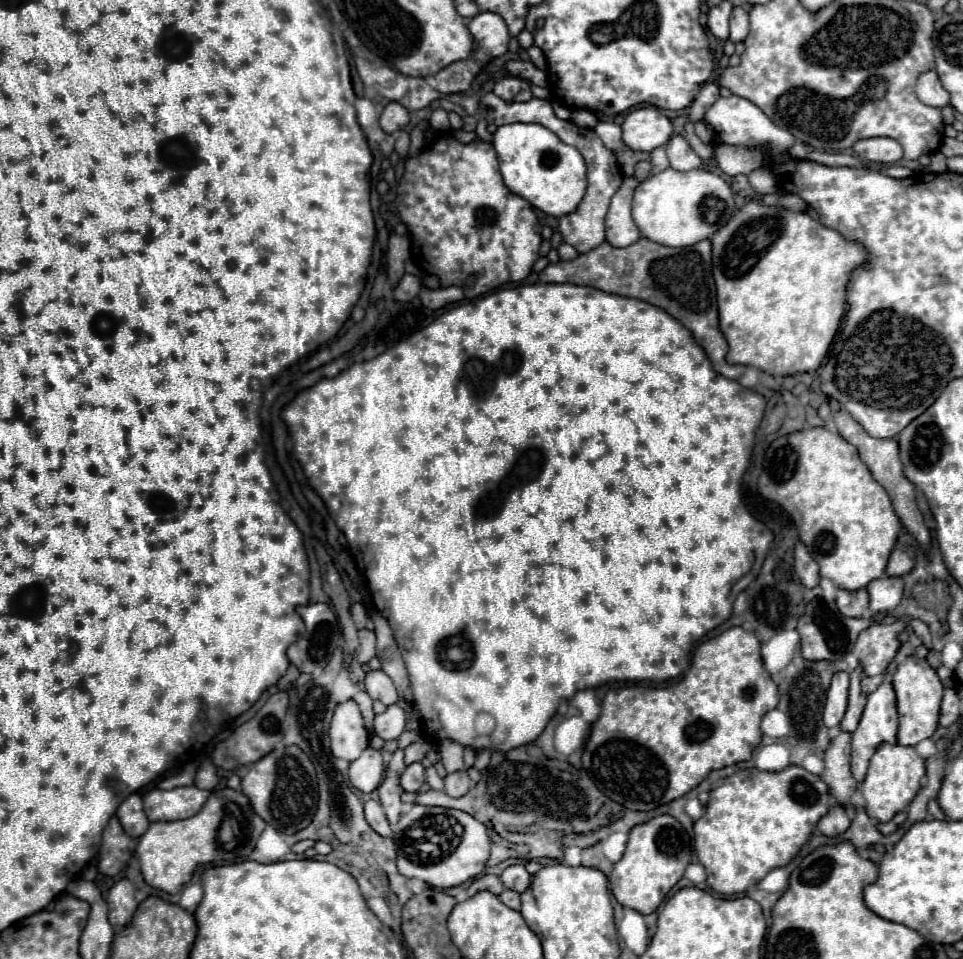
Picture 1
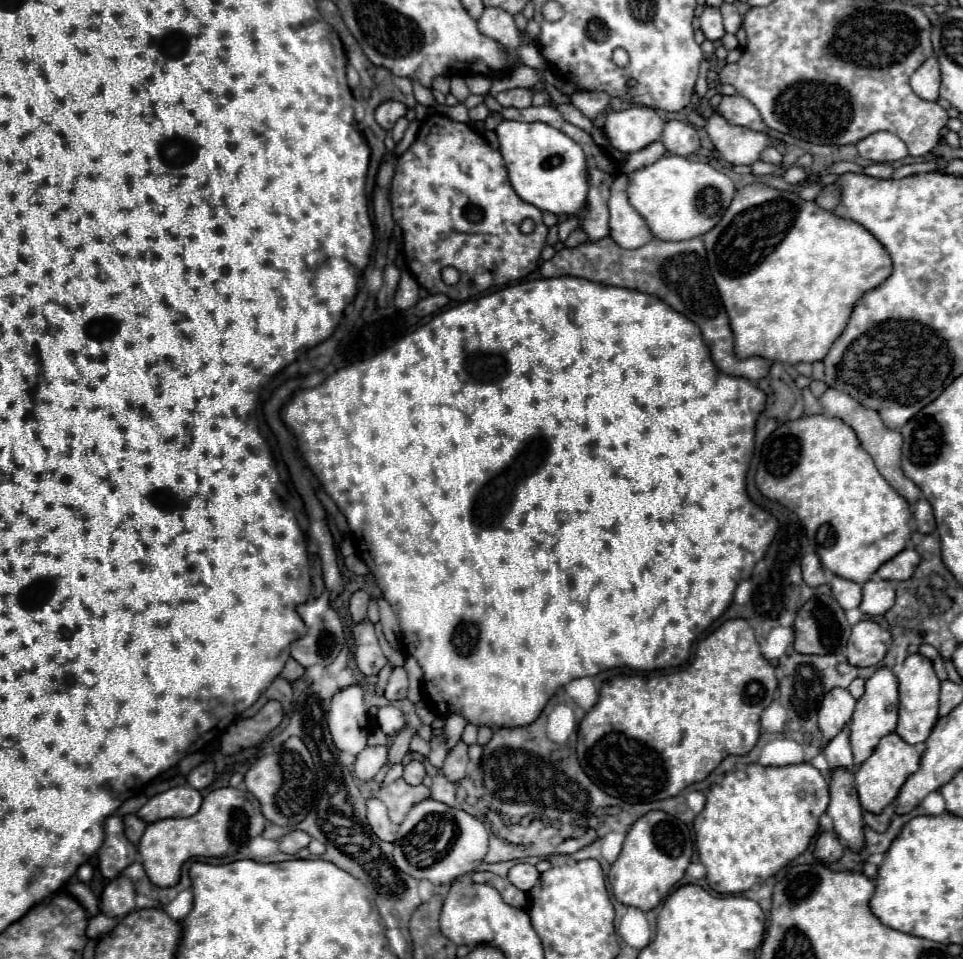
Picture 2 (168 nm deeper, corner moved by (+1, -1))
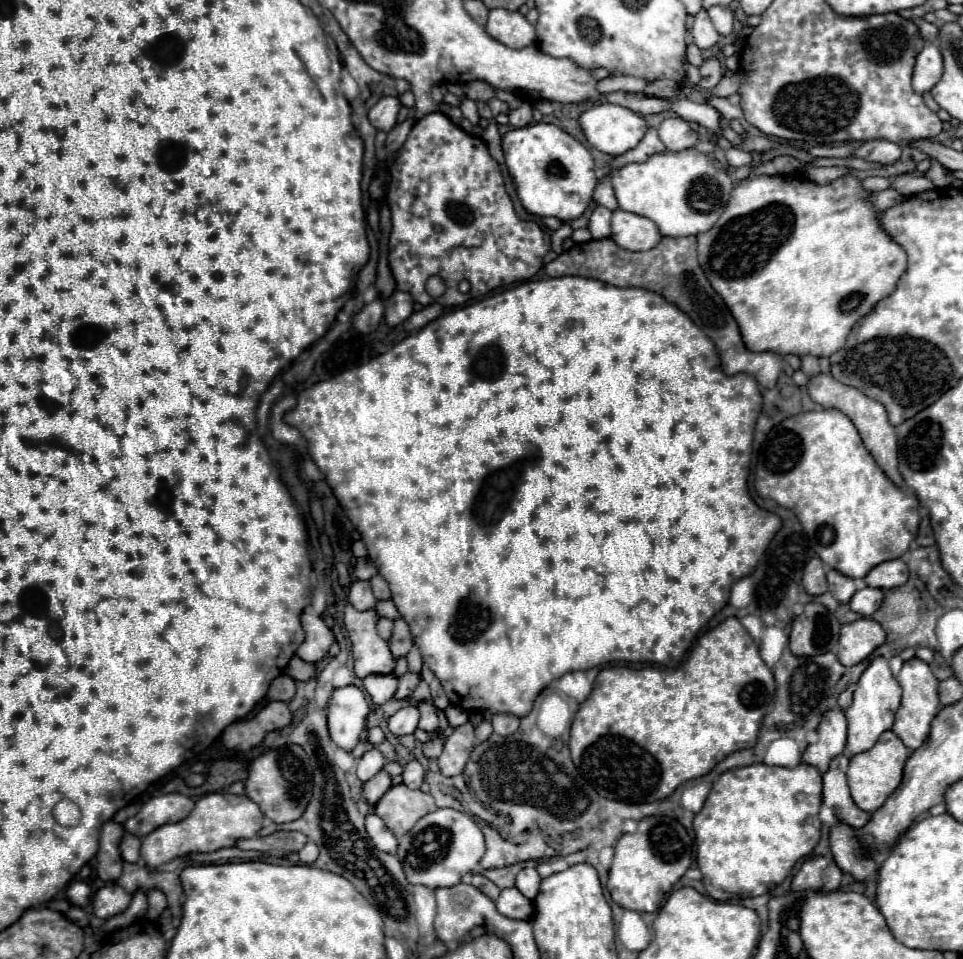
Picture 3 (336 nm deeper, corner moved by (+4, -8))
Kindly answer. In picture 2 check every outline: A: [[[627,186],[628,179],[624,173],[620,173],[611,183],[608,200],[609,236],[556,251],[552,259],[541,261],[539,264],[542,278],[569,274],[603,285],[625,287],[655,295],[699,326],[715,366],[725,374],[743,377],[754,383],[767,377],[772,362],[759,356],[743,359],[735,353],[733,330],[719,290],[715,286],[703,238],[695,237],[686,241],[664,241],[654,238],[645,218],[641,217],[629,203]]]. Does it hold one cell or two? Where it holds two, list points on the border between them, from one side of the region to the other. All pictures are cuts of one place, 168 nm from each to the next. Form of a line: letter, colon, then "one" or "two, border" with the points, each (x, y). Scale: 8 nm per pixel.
A: two, border (609, 236), (626, 249), (636, 248), (654, 238)

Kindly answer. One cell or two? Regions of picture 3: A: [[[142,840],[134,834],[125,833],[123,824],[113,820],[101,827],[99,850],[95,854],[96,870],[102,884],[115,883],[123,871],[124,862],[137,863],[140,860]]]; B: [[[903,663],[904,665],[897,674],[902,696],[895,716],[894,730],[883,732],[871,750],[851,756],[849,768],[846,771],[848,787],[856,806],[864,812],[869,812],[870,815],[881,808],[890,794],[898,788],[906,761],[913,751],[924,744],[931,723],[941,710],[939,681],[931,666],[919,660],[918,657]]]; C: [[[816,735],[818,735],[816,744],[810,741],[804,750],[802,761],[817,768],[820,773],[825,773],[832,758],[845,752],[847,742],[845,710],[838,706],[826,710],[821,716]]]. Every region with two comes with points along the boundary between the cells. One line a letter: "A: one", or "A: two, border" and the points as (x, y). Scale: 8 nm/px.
A: two, border (125, 833), (118, 844), (121, 857), (125, 861)
B: two, border (894, 730), (895, 735), (912, 751)
C: one

